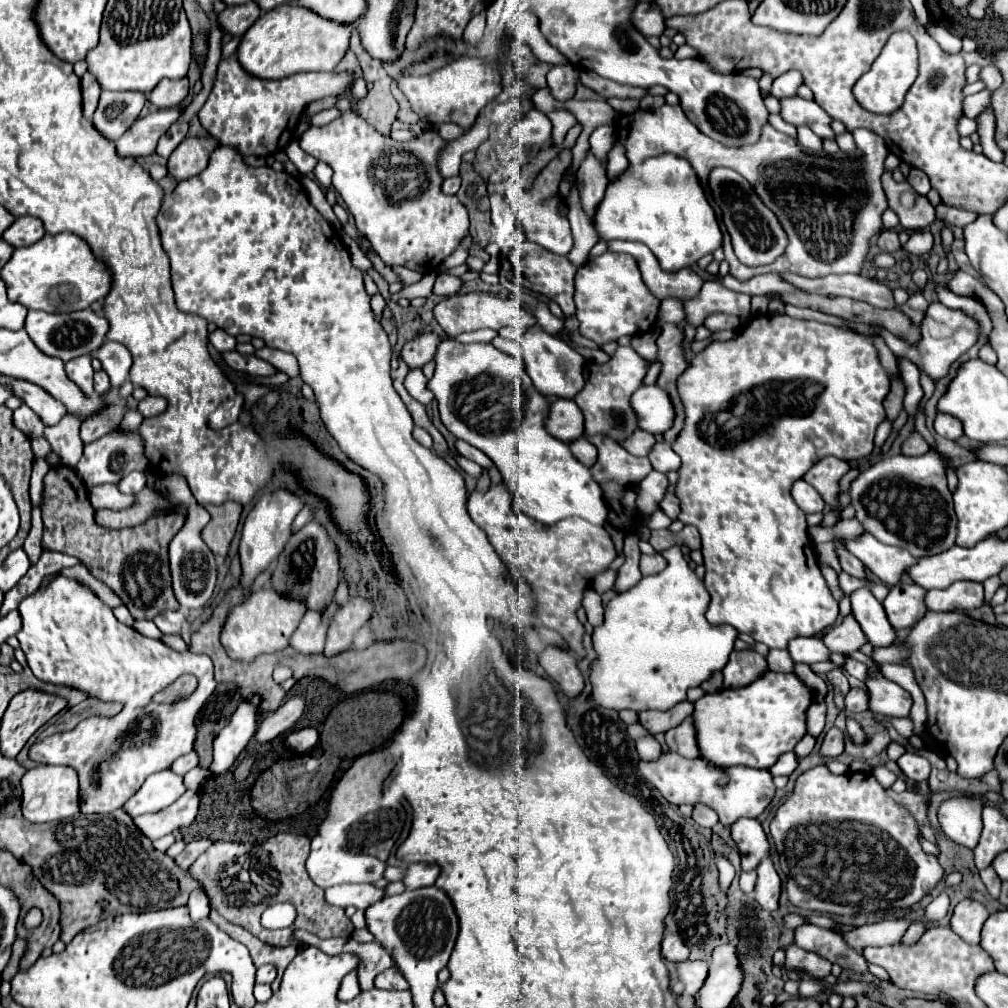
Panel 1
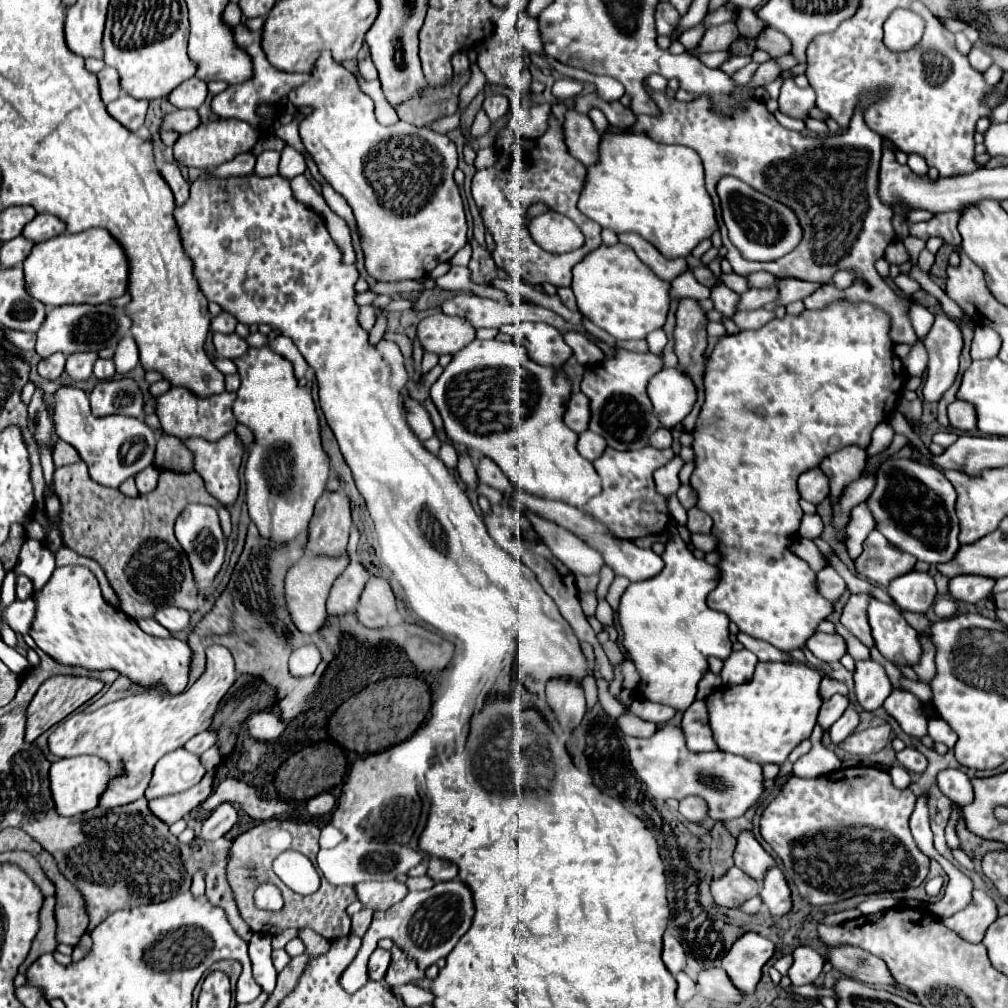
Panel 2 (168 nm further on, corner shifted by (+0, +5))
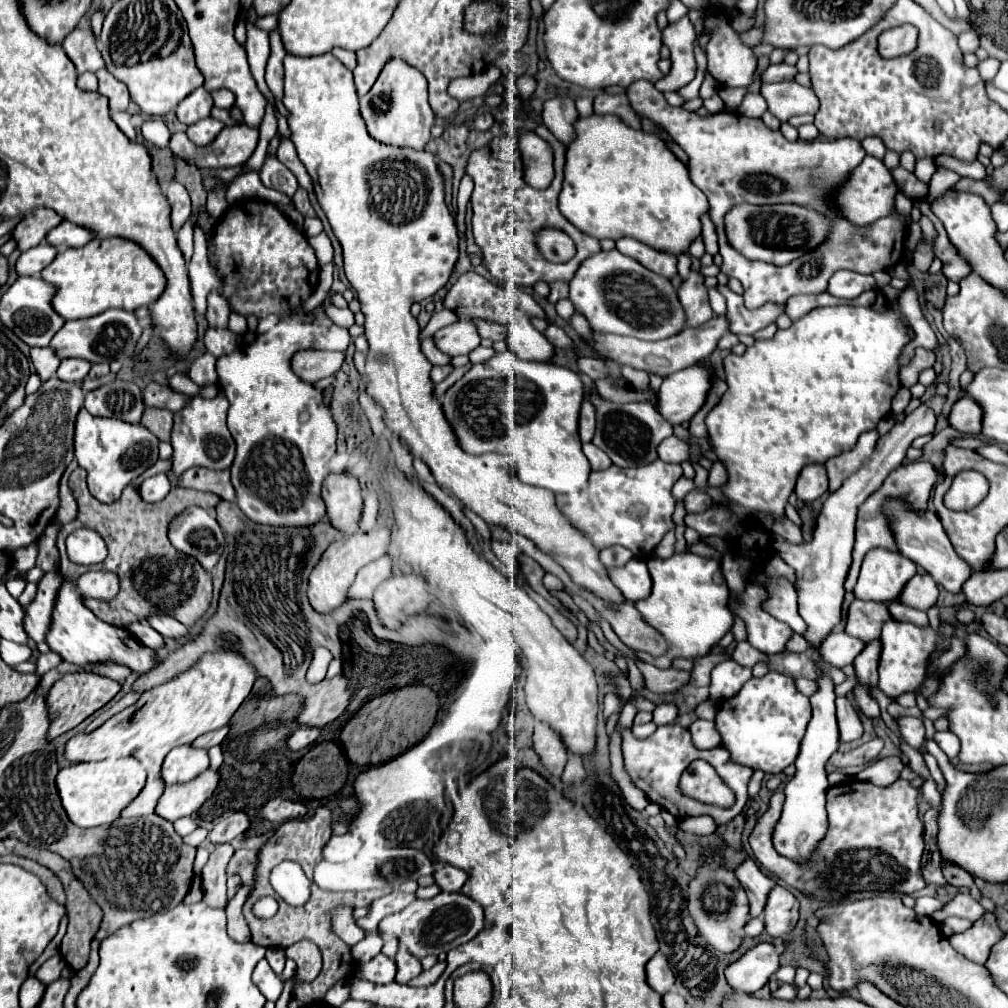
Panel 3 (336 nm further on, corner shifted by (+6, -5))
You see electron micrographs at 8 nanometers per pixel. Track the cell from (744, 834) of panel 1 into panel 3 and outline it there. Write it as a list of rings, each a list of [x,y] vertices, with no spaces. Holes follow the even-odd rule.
[[[747,859],[745,863],[741,863],[735,869],[735,875],[747,891],[747,897],[749,897],[749,903],[751,903],[751,917],[759,917],[763,913],[765,903],[767,903],[769,891],[777,883],[771,877],[767,877],[765,873],[761,873],[761,869],[757,867],[757,863],[753,859]]]

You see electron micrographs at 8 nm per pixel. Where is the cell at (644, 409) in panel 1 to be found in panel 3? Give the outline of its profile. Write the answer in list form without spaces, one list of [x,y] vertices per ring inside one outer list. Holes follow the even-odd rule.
[[[697,363],[665,377],[657,393],[659,413],[671,425],[689,421],[703,407],[707,393],[713,389],[713,379],[717,379],[717,375],[711,363]]]

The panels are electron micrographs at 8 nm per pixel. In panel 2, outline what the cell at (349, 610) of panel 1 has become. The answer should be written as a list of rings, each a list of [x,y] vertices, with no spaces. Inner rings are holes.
[[[371,577],[355,607],[357,621],[369,629],[381,629],[395,611],[395,597],[389,583],[381,577]]]

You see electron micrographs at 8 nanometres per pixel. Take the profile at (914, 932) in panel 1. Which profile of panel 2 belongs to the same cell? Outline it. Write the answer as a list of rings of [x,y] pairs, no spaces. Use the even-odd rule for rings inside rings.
[[[973,891],[971,903],[955,913],[953,917],[941,919],[949,929],[959,933],[965,941],[981,943],[987,927],[997,919],[997,909],[993,899],[985,891]]]

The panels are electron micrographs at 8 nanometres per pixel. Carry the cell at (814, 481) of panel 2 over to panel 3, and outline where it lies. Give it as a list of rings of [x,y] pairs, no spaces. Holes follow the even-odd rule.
[[[811,463],[807,467],[803,467],[803,471],[799,473],[797,485],[795,485],[795,493],[801,501],[813,501],[817,497],[821,497],[827,491],[827,471],[825,465],[819,463]]]

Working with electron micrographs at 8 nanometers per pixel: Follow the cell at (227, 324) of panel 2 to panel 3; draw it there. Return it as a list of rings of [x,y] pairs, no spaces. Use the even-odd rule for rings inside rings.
[[[213,289],[207,297],[207,321],[211,327],[227,327],[229,303],[221,299],[221,291]]]

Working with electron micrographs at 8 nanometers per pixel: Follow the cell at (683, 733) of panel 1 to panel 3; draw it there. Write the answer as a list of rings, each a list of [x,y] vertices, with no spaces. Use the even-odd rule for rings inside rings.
[[[699,719],[689,727],[689,731],[691,731],[693,743],[697,749],[709,749],[709,747],[721,745],[721,735],[717,733],[715,723],[711,723],[711,721]]]

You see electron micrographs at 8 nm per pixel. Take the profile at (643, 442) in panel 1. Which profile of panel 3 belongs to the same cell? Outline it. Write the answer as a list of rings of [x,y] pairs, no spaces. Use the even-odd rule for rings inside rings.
[[[673,435],[673,437],[667,437],[667,439],[659,445],[657,453],[659,453],[659,459],[661,459],[661,461],[681,465],[681,463],[689,461],[689,457],[691,457],[691,447],[689,447],[685,441],[681,441],[681,439],[677,439],[677,437]]]

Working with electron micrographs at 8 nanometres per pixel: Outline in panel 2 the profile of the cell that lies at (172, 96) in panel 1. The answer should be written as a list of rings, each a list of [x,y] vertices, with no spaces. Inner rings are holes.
[[[191,77],[177,85],[175,91],[167,95],[169,103],[177,109],[197,109],[207,97],[207,85],[205,81],[199,81],[197,77]]]

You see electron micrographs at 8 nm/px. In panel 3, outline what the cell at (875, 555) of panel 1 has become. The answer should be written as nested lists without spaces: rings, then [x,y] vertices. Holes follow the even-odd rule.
[[[873,549],[865,555],[855,597],[877,603],[895,601],[913,575],[915,563],[911,559],[887,549]]]

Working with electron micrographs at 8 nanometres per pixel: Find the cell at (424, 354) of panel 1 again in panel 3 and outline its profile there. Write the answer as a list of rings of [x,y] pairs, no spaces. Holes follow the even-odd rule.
[[[457,321],[449,327],[443,327],[435,333],[437,347],[447,355],[469,355],[475,347],[479,347],[481,337],[477,335],[477,327],[469,321]]]

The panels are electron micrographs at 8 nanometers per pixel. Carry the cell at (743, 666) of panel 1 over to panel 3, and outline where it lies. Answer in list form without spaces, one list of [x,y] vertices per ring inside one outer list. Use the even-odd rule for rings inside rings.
[[[723,661],[711,671],[711,699],[731,699],[751,677],[751,669],[735,661]]]

